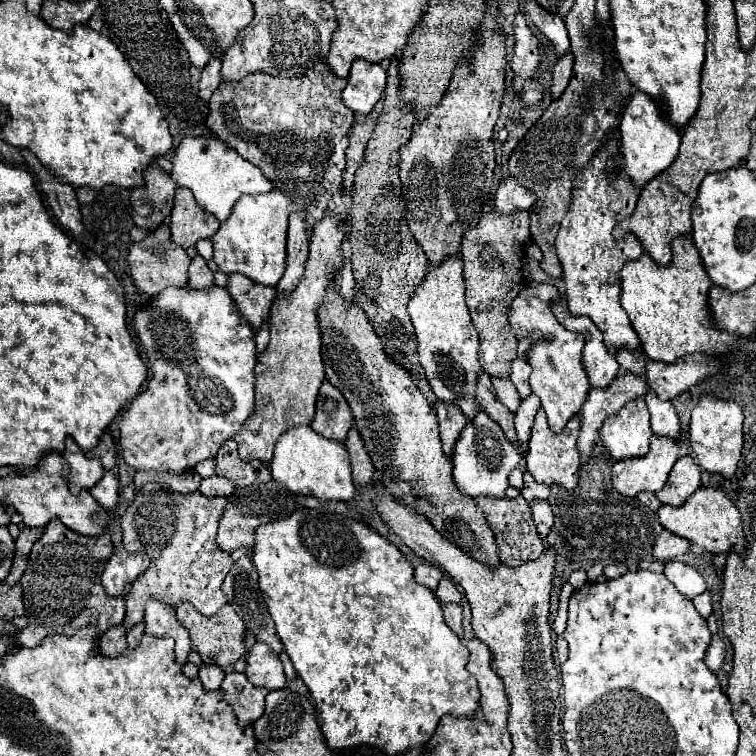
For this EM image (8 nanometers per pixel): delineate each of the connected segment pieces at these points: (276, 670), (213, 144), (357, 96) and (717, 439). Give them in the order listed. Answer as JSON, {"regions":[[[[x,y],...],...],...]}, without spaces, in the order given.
{"regions":[[[[258,642],[250,650],[246,658],[246,676],[254,686],[264,686],[268,690],[280,690],[286,686],[286,674],[280,658],[264,642]]],[[[188,136],[184,138],[178,148],[174,150],[172,156],[172,172],[170,178],[178,186],[186,186],[194,192],[196,202],[214,214],[220,222],[224,222],[234,204],[238,202],[240,196],[244,194],[264,194],[272,190],[270,180],[260,172],[258,166],[250,164],[246,158],[238,156],[232,148],[226,148],[220,140],[216,138],[204,138],[204,136]]],[[[354,60],[348,84],[342,92],[342,102],[356,114],[370,114],[376,102],[384,96],[386,70],[368,60]]],[[[702,394],[698,406],[692,410],[690,420],[690,446],[698,458],[700,468],[708,472],[718,472],[730,478],[736,472],[736,464],[742,454],[742,408],[734,400],[722,400],[712,394]]]]}

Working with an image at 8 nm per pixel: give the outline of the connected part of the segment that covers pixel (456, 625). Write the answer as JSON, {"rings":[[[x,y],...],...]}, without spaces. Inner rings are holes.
{"rings":[[[442,604],[446,624],[458,634],[458,638],[464,638],[464,628],[462,628],[462,606],[454,604]]]}

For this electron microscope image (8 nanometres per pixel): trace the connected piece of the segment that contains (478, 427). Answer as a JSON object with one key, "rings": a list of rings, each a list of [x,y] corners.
{"rings":[[[480,412],[472,422],[468,422],[468,426],[462,430],[458,438],[458,444],[454,446],[454,456],[452,456],[454,484],[458,486],[460,492],[472,498],[478,496],[502,498],[506,496],[506,488],[510,486],[508,476],[518,466],[518,462],[520,462],[520,454],[506,440],[502,428],[498,428],[498,424],[490,420],[486,412]]]}

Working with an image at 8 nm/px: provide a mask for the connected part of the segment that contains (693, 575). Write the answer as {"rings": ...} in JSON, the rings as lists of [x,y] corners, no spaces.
{"rings":[[[666,562],[664,576],[676,586],[676,590],[682,596],[686,596],[690,600],[706,590],[704,578],[696,572],[696,568],[688,566],[688,564],[682,564],[682,562]]]}

